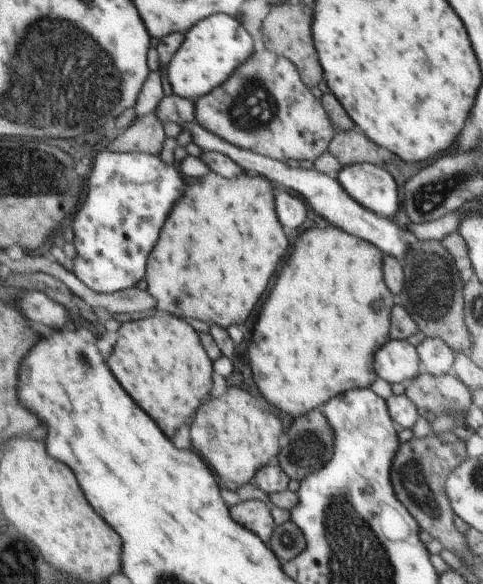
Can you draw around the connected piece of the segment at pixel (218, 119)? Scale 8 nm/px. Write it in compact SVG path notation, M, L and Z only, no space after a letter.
M267 49L263 51L255 51L245 62L241 62L231 73L231 76L226 79L222 85L215 87L210 93L199 97L194 105L194 119L198 125L201 125L206 131L217 135L220 139L231 143L233 146L239 147L243 150L254 152L263 156L271 157L272 159L286 162L288 159L294 159L295 161L312 161L315 162L323 153L328 151L329 145L335 135L334 128L331 126L328 114L325 112L324 106L321 104L320 99L316 99L309 87L304 85L301 80L300 74L296 69L296 66L285 56L279 56L278 54L272 53Z

